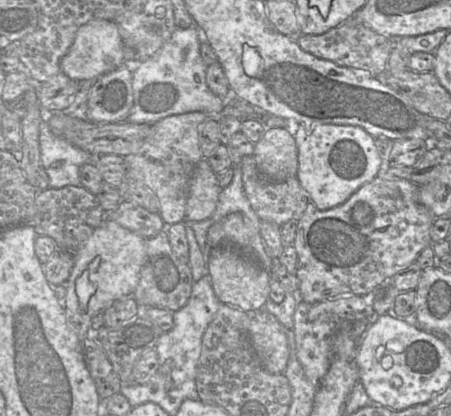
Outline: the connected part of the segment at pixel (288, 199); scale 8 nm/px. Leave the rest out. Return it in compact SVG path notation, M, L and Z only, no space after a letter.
M252 155L244 156L240 167L244 192L252 209L260 220L270 221L278 226L282 226L290 220L298 221L302 217L310 199L296 176L283 181L268 180L258 171L255 159Z

